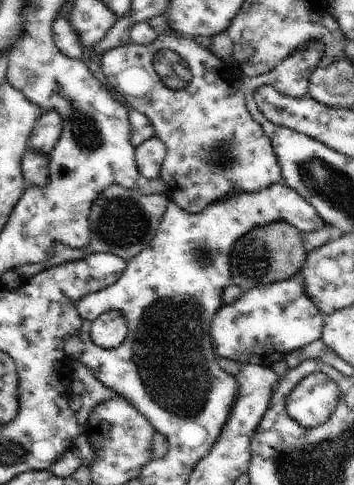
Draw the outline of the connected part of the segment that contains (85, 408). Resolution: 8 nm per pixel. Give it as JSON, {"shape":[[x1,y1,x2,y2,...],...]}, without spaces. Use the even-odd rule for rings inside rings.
{"shape":[[80,358,72,360,72,369,75,382,71,383,71,392,73,395,81,394,81,410,74,413,79,424,84,425,95,405,117,399,118,393,103,386,89,368,80,361]]}

